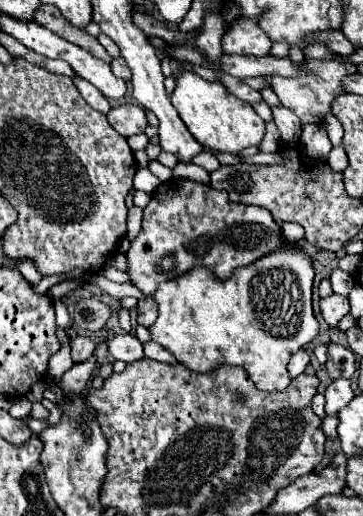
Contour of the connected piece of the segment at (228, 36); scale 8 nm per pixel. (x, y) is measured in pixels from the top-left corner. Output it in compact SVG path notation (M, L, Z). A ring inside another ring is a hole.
M237 18L231 28L225 32L223 54L251 54L251 56L267 56L271 48L271 40L257 26L255 20Z

